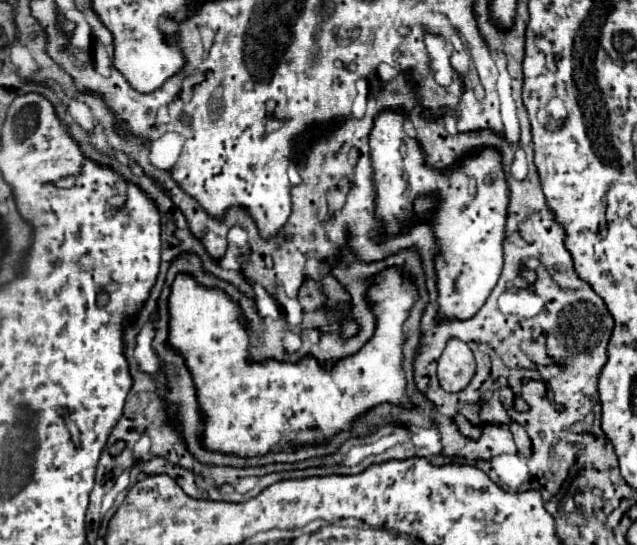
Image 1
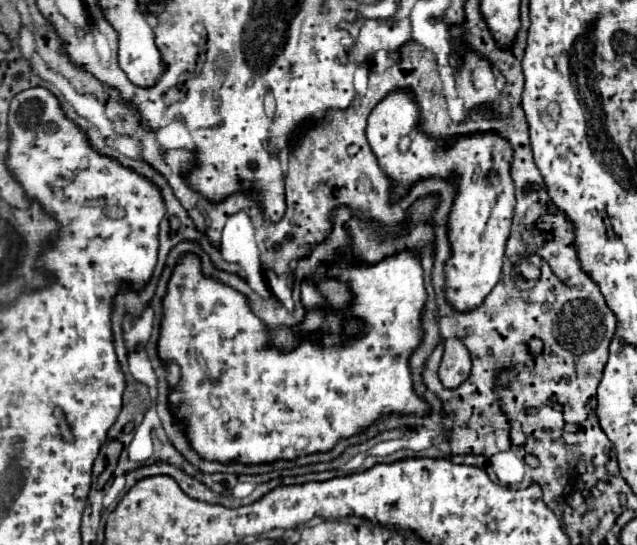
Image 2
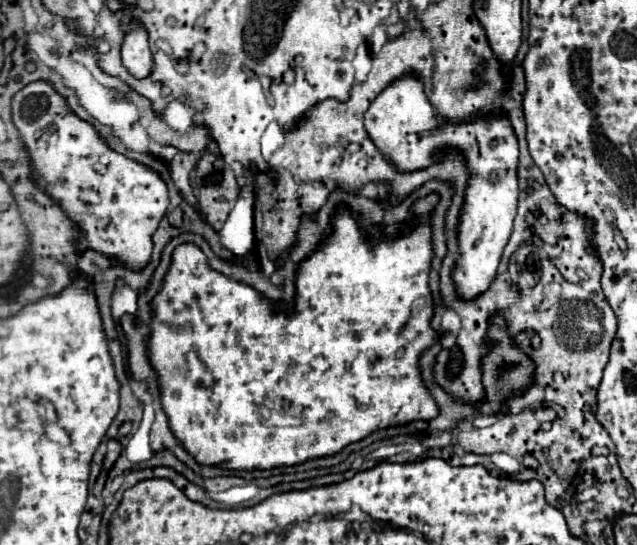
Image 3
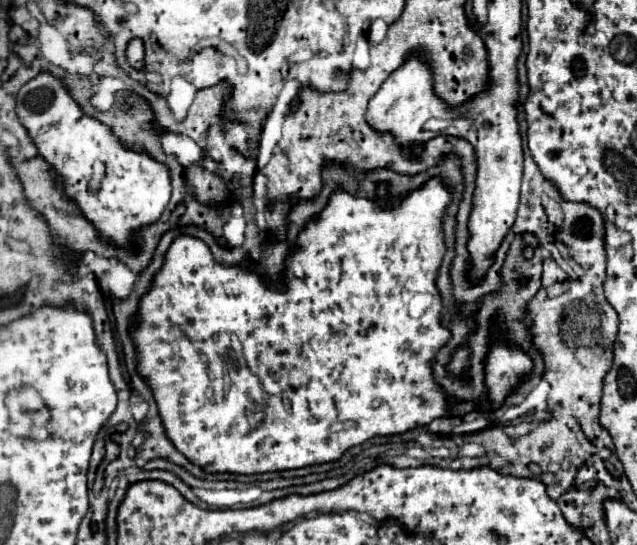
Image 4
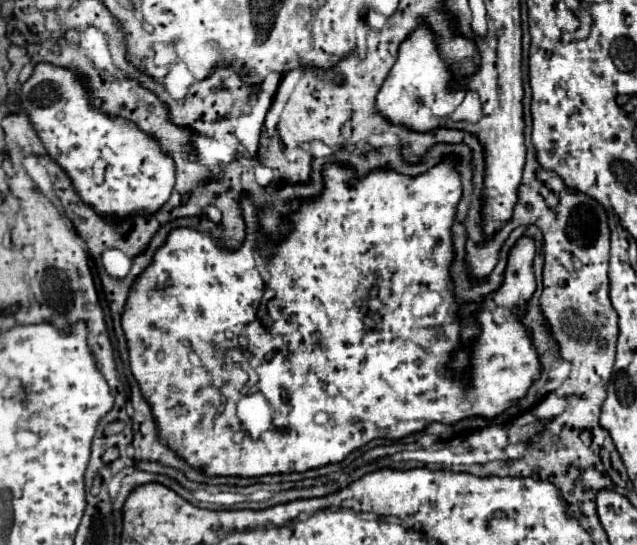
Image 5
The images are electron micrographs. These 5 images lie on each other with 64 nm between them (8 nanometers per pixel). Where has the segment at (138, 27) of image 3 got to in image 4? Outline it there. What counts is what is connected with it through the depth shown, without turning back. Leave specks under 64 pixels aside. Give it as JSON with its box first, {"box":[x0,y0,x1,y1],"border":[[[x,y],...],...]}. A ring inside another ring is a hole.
{"box":[128,40,144,68],"border":[[[132,40],[128,44],[128,62],[134,66],[134,68],[144,68],[144,46],[142,46],[142,40]]]}

